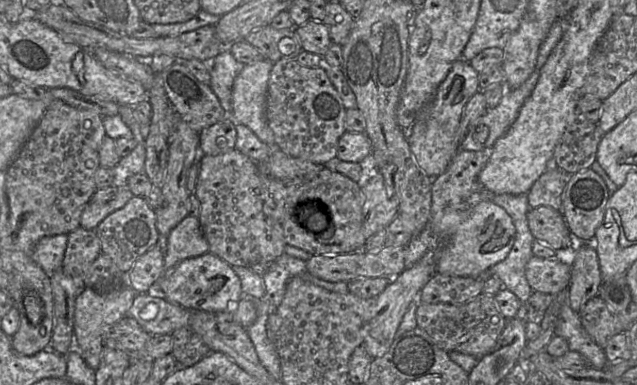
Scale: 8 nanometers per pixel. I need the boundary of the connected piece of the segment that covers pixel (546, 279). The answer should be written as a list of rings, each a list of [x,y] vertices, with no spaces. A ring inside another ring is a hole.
[[[532,256],[525,266],[525,276],[533,291],[556,295],[569,287],[572,268],[569,258]]]

